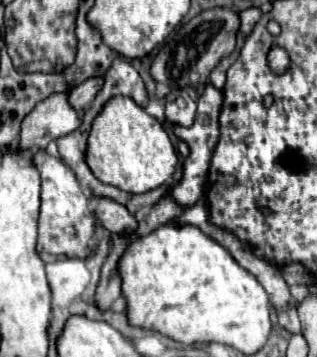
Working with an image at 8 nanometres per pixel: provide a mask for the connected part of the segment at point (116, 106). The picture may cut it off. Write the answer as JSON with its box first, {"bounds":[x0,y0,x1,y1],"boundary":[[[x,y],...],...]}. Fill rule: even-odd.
{"bounds":[86,96,176,194],"boundary":[[[116,96],[96,116],[88,138],[86,162],[94,176],[132,194],[144,194],[162,186],[176,170],[176,148],[164,126],[146,114],[132,98]]]}

